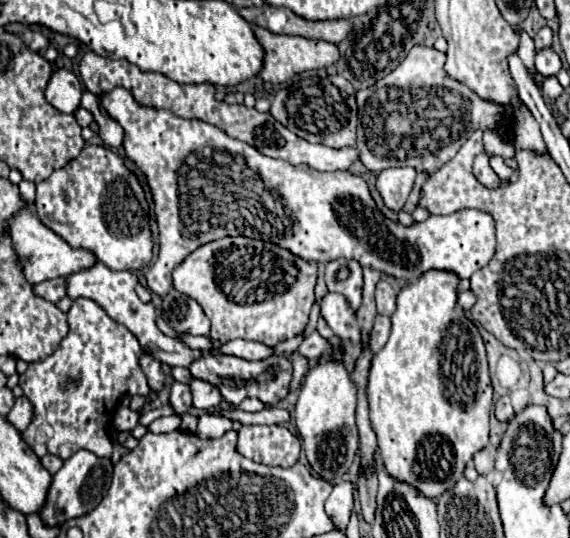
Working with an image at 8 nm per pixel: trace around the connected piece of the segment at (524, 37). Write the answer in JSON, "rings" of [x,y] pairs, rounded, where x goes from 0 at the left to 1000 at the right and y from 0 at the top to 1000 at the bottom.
{"rings":[[[902,50],[902,58],[912,65],[912,87],[909,87],[909,106],[916,110],[916,117],[937,136],[937,151],[947,158],[951,154],[951,139],[944,139],[940,136],[940,128],[937,128],[937,102],[940,102],[940,95],[937,95],[937,76],[933,76],[933,69],[916,54],[916,50]]]}

